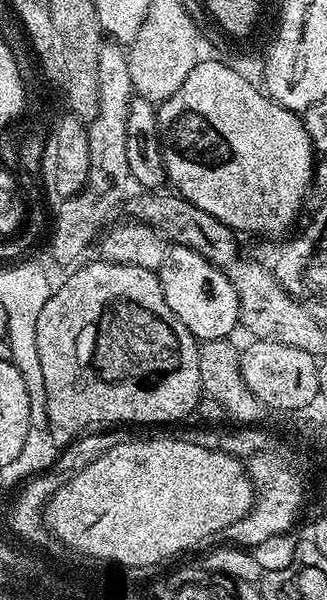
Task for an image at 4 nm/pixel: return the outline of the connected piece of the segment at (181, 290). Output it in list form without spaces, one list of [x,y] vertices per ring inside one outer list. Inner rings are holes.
[[[168,245],[165,264],[157,271],[161,292],[165,292],[165,304],[173,308],[173,316],[189,328],[200,343],[218,338],[230,339],[239,326],[239,301],[237,288],[205,256],[184,246]]]

